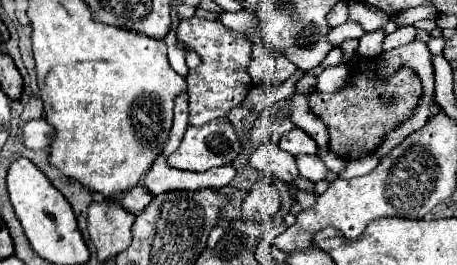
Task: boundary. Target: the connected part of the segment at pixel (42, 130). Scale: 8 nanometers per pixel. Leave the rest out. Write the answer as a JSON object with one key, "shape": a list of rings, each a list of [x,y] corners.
{"shape":[[[30,120],[22,126],[22,136],[24,136],[24,144],[30,150],[40,150],[40,148],[48,148],[52,138],[54,138],[54,128],[44,120]]]}

